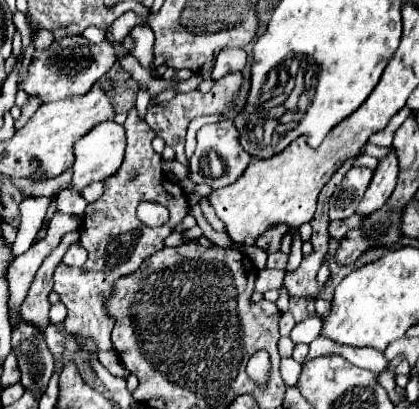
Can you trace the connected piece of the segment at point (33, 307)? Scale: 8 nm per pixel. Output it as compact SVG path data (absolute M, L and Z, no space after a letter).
M69 232L63 236L61 244L43 260L41 268L37 270L37 276L29 288L29 294L21 306L21 316L25 322L31 322L35 326L39 326L39 332L45 332L45 328L49 326L49 292L53 290L53 270L55 266L61 262L63 254L67 252L67 248L79 242L79 232Z

